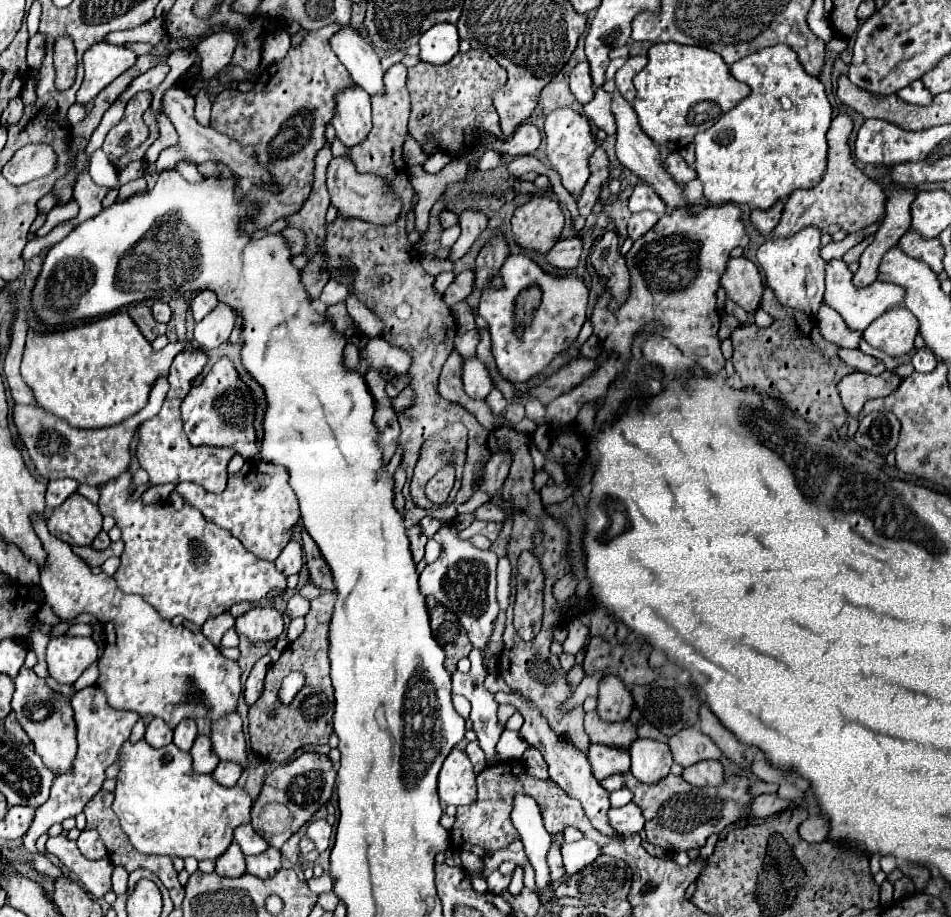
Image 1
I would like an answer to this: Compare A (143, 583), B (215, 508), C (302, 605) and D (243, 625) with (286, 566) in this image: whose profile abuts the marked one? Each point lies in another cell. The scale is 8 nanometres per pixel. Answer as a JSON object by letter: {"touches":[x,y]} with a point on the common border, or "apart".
{"A":{"touches":[279,569]},"B":{"touches":[283,549]},"C":"apart","D":"apart"}

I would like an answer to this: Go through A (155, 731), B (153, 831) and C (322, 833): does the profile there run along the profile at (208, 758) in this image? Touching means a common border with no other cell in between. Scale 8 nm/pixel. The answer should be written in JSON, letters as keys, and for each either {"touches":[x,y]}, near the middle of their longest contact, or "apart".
{"A":"apart","B":{"touches":[193,769]},"C":"apart"}

